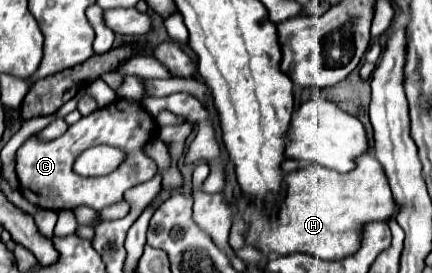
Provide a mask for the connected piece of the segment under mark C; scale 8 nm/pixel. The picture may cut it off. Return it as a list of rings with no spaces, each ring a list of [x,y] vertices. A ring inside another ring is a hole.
[[[115,99],[115,103],[111,103],[109,107],[81,117],[55,141],[39,143],[35,137],[29,137],[17,151],[19,189],[25,199],[43,209],[73,209],[77,205],[87,205],[95,211],[101,211],[103,207],[119,203],[129,187],[153,177],[157,165],[141,149],[155,135],[157,129],[153,129],[153,117],[141,105],[125,105],[125,101]],[[93,145],[121,147],[127,151],[127,161],[123,161],[113,173],[105,177],[83,179],[73,173],[73,159]]]

